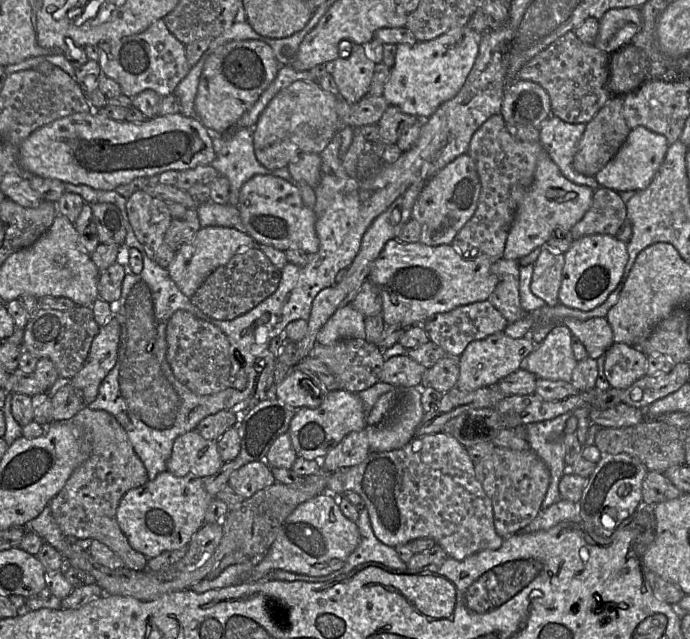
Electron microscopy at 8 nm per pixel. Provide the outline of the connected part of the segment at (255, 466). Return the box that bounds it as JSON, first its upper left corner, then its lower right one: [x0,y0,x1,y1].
[228,461,276,499]

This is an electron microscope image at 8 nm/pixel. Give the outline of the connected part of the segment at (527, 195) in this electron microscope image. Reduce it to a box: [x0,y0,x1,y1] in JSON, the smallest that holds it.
[503,150,594,260]

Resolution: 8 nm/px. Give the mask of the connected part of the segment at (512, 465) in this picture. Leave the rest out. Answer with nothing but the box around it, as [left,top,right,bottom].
[474,447,550,539]

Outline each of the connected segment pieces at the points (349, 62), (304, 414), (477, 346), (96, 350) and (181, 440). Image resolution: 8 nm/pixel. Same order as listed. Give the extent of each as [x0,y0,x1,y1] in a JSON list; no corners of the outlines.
[[326,40,375,104],[288,390,366,461],[456,332,535,391],[70,316,120,406],[167,430,224,478]]

